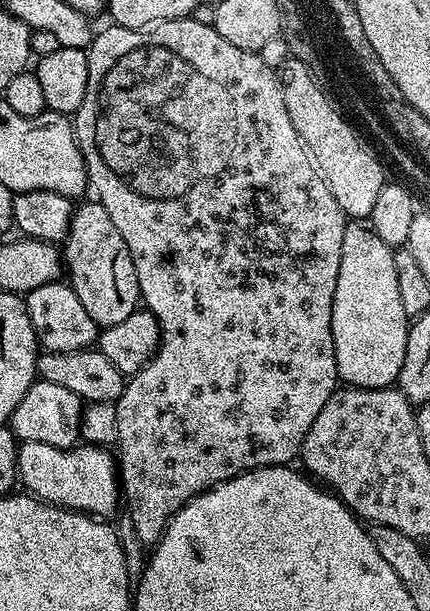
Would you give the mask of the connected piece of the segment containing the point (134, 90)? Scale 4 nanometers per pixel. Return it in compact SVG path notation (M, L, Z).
M192 16L158 21L144 29L128 29L115 24L108 28L94 36L93 44L87 50L87 95L83 95L83 107L72 114L71 120L92 192L97 192L94 193L96 200L101 202L107 215L111 215L111 223L115 223L119 235L123 235L123 243L127 243L127 251L135 263L141 301L144 308L155 315L161 328L161 341L153 358L126 380L123 395L115 402L115 449L119 454L123 505L129 508L127 519L133 524L133 534L138 542L152 547L169 526L173 514L192 497L251 469L289 465L292 457L294 460L300 454L303 439L311 423L315 423L315 415L323 411L323 403L337 392L339 378L332 341L332 300L335 299L347 218L339 203L335 203L335 195L331 195L331 187L327 187L324 175L317 170L299 131L295 131L291 115L287 115L278 70L263 63L260 52L243 51L227 43L212 25L199 23Z

